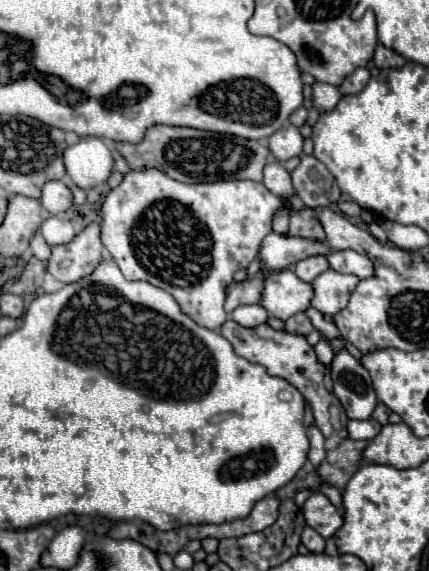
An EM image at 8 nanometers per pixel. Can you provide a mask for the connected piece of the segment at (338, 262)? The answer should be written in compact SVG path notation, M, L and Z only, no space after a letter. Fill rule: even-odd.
M345 249L345 251L333 251L329 257L329 263L335 271L339 273L353 273L359 279L365 277L373 277L375 275L375 267L373 261L367 255L361 255L353 249Z

